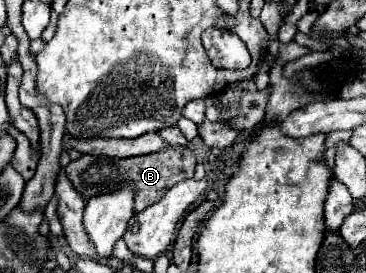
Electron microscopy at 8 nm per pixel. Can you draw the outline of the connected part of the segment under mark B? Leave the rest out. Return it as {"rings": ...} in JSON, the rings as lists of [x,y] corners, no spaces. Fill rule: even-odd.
{"rings":[[[171,146],[169,150],[155,152],[151,156],[137,156],[137,158],[107,158],[107,156],[81,154],[81,158],[69,162],[65,172],[67,172],[67,178],[71,180],[73,188],[85,200],[89,200],[91,196],[97,196],[97,194],[131,188],[135,192],[135,212],[141,212],[147,206],[161,200],[163,194],[177,182],[181,182],[185,178],[193,178],[195,156],[189,148],[183,148],[183,146]]]}

